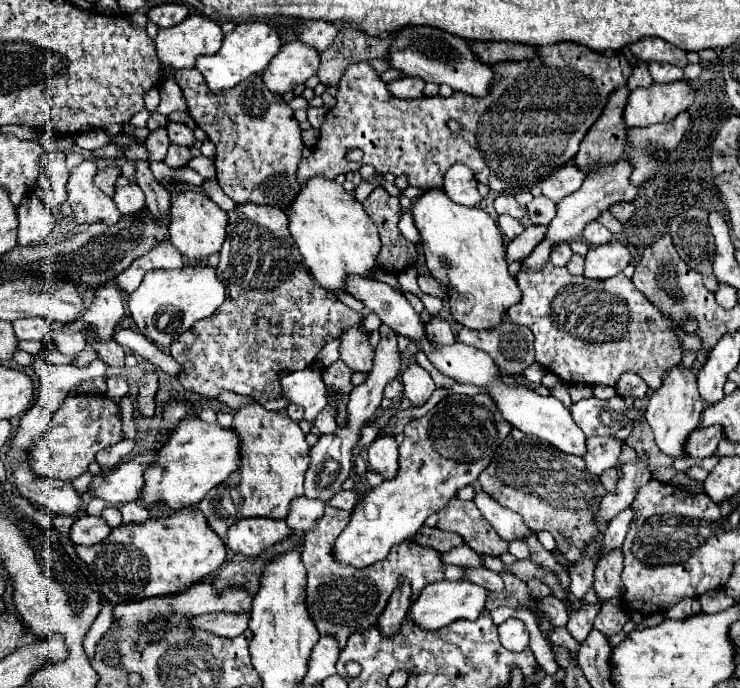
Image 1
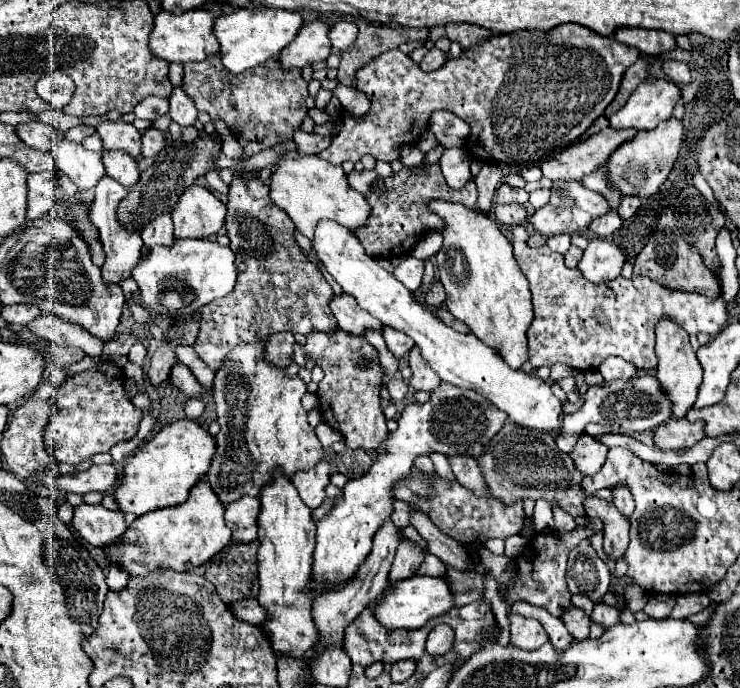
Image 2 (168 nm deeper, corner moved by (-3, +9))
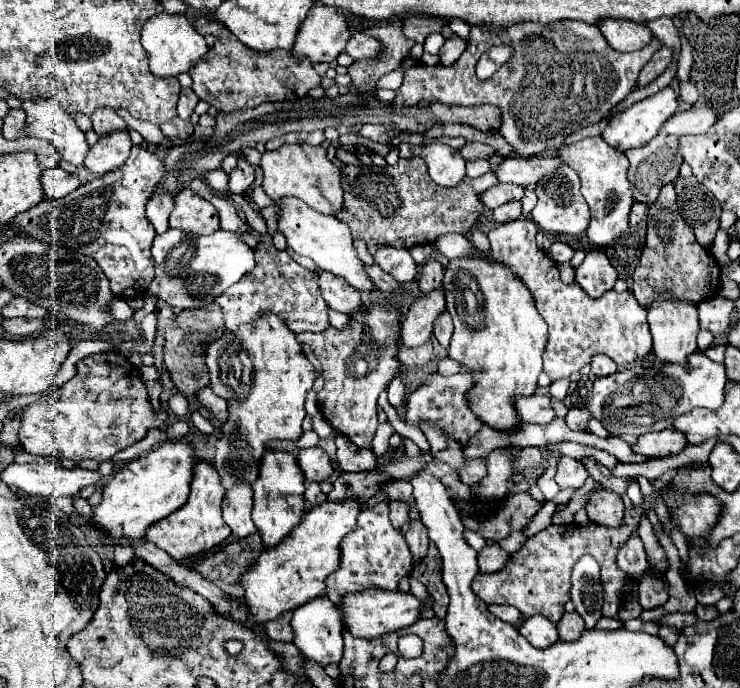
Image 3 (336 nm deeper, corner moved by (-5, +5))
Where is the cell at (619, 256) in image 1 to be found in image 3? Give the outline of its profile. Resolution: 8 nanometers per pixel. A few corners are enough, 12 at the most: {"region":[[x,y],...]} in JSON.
{"region":[[587,251],[575,281],[591,297],[613,289],[617,271],[603,251]]}

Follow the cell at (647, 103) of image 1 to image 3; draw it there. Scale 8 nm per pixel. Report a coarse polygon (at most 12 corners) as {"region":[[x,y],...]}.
{"region":[[671,87],[611,119],[603,139],[617,151],[647,145],[677,111]]}

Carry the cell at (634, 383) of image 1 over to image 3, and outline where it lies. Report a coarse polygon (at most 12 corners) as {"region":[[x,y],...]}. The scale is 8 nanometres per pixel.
{"region":[[605,355],[591,361],[595,377],[617,373],[617,363]]}

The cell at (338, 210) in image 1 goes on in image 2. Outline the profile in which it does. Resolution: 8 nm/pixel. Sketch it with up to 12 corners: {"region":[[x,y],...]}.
{"region":[[281,159],[271,201],[313,237],[319,219],[351,233],[371,207],[341,165]]}

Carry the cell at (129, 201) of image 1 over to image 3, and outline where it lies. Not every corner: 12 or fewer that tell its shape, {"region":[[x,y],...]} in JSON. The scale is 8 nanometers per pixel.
{"region":[[127,131],[93,145],[85,167],[105,175],[121,167],[131,149]]}

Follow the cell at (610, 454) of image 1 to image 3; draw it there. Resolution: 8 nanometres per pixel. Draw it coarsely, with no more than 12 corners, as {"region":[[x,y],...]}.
{"region":[[563,457],[559,487],[581,487],[589,471],[581,459]]}

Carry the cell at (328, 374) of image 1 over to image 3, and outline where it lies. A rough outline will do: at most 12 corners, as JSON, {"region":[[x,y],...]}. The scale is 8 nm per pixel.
{"region":[[399,311],[299,333],[321,363],[317,405],[371,447],[377,397],[399,375]]}

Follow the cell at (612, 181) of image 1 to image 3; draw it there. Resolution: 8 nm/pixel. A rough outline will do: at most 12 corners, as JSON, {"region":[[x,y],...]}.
{"region":[[713,109],[675,113],[657,137],[625,151],[633,199],[651,203],[679,177],[675,143],[707,131]]}

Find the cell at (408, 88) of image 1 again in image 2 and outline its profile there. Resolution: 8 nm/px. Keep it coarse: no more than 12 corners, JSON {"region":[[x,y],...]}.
{"region":[[437,47],[423,57],[423,71],[435,71],[449,59]]}

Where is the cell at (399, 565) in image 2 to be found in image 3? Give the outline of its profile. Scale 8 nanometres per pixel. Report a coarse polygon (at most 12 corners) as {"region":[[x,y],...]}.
{"region":[[411,521],[405,533],[413,565],[427,555],[425,525]]}

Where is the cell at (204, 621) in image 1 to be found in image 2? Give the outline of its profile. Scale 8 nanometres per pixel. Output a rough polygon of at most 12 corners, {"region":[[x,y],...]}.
{"region":[[243,599],[231,605],[237,619],[261,625],[267,611],[257,599]]}

